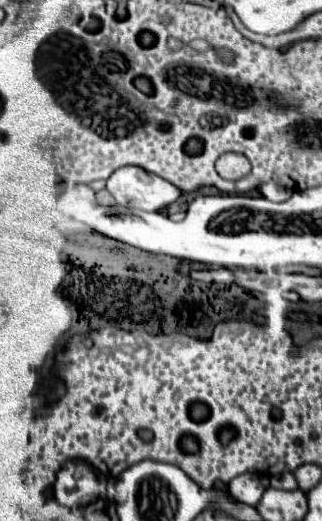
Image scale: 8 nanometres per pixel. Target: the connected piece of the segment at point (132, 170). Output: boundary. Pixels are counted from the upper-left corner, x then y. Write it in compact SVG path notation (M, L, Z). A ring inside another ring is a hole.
M138 166L114 170L112 176L106 180L106 190L118 204L140 208L146 212L158 212L180 196L180 190L174 188L170 182Z

